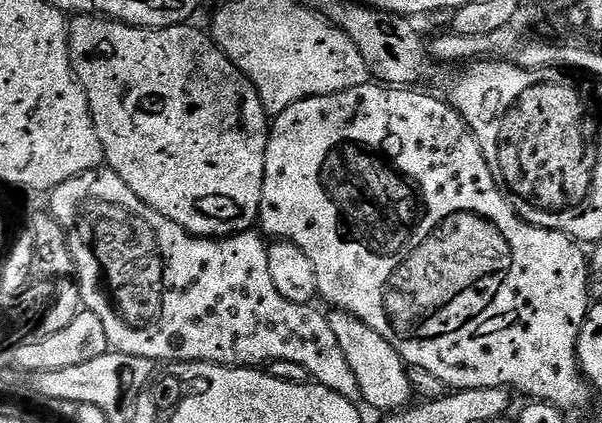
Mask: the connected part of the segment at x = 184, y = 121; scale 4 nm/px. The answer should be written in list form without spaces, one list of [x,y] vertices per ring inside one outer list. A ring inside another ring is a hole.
[[[77,16],[68,23],[69,61],[73,63],[76,81],[85,87],[85,98],[89,101],[89,111],[93,117],[93,127],[101,141],[108,169],[113,170],[143,204],[155,212],[167,216],[179,224],[186,234],[195,234],[198,238],[228,238],[243,230],[254,229],[261,213],[263,196],[263,176],[265,175],[265,149],[269,143],[270,119],[259,100],[257,90],[243,76],[243,72],[231,59],[226,58],[217,43],[208,33],[200,34],[193,24],[180,26],[158,26],[156,28],[138,28],[124,22],[110,20],[104,16]]]

